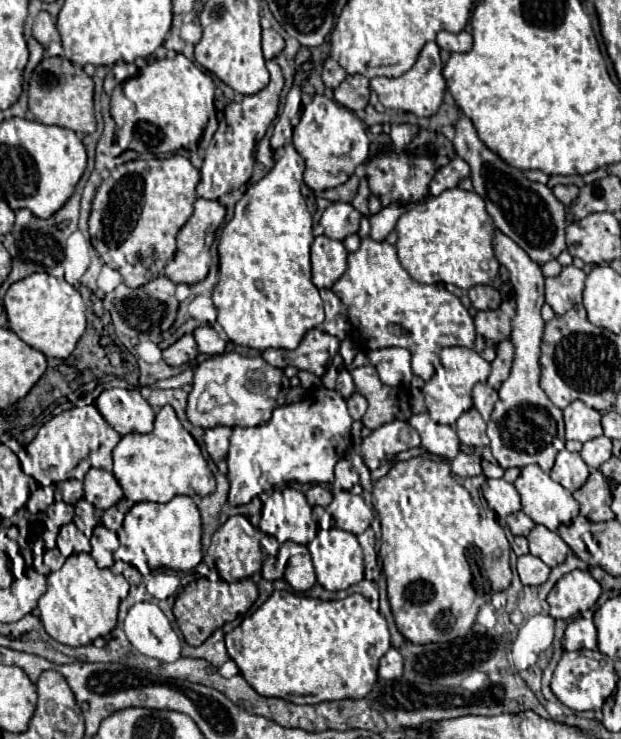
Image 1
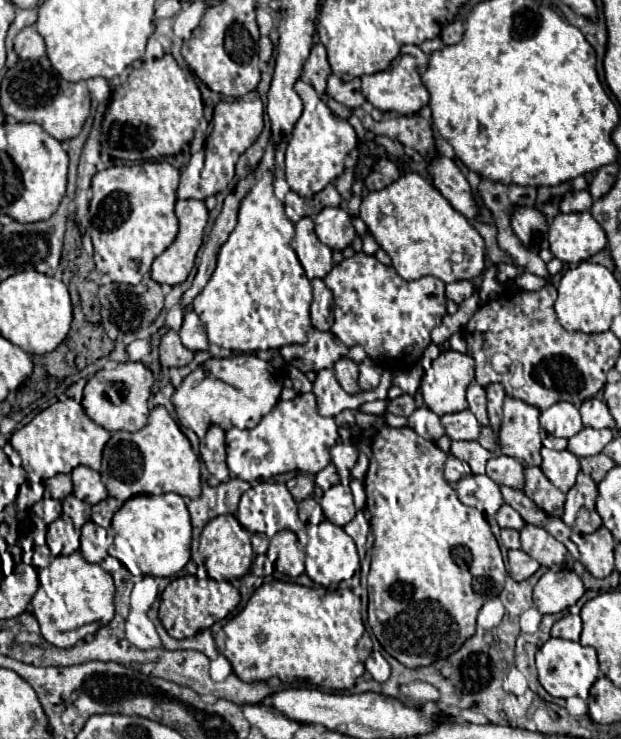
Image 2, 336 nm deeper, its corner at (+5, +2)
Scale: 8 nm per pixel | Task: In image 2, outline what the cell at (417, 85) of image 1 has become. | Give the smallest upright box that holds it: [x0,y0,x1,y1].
[362,45,430,115]

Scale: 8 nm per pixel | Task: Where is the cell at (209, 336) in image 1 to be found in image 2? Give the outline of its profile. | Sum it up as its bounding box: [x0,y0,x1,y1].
[180,311,208,351]

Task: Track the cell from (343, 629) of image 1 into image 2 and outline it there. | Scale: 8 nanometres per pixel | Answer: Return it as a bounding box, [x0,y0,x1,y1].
[216,581,372,689]

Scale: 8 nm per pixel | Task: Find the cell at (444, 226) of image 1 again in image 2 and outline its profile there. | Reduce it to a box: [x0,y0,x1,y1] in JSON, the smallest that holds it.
[360,173,486,283]

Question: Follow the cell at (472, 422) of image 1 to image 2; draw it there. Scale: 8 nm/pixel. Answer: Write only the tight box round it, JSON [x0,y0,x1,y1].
[442,409,480,441]

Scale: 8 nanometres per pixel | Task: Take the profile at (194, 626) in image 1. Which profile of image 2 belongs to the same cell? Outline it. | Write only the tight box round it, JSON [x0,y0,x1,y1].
[158,575,240,639]

